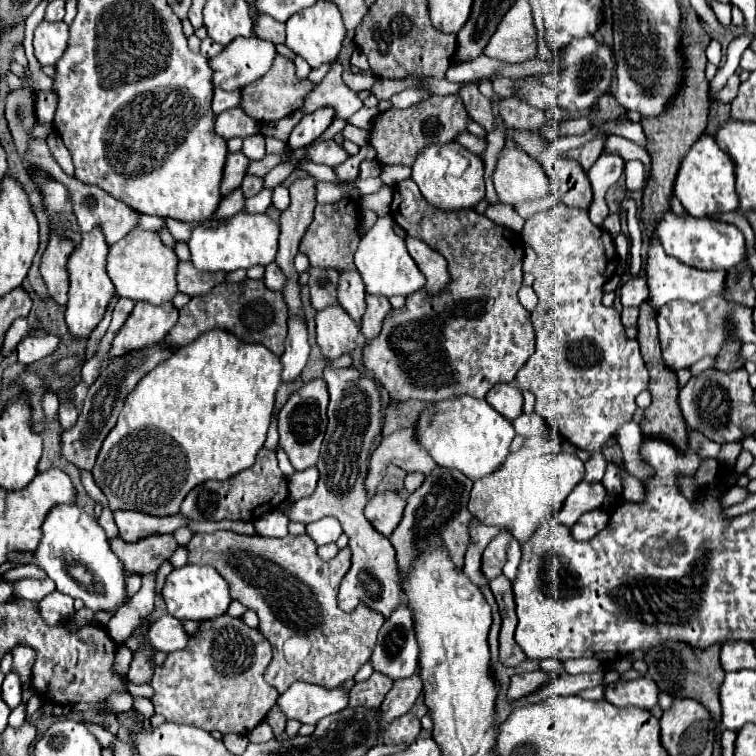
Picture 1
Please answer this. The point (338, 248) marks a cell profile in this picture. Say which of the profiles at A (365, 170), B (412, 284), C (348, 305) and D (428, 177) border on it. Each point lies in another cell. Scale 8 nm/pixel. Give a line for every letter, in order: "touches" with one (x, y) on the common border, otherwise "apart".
A: apart
B: touches (354, 253)
C: touches (348, 269)
D: apart

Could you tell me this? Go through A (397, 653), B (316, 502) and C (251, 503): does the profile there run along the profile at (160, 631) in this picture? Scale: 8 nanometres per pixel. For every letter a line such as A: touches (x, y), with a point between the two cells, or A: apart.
A: apart
B: apart
C: apart

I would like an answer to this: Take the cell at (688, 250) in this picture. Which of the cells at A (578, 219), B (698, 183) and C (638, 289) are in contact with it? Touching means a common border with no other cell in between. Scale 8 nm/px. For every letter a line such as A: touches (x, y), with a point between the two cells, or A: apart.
A: apart
B: touches (699, 217)
C: apart

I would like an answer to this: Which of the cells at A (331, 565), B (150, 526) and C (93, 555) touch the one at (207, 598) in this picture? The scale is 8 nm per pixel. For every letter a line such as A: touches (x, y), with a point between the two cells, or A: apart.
A: touches (218, 573)
B: apart
C: apart

